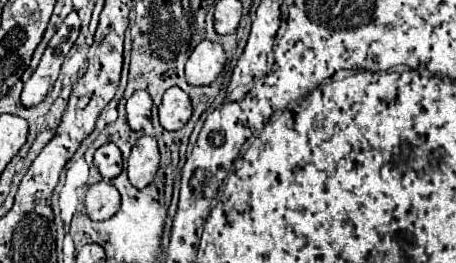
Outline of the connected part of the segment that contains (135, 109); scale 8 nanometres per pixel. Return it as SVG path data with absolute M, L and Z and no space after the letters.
M143 90L133 92L133 96L127 100L127 120L131 130L143 130L143 126L151 118L151 108L153 108L153 100L149 92Z

